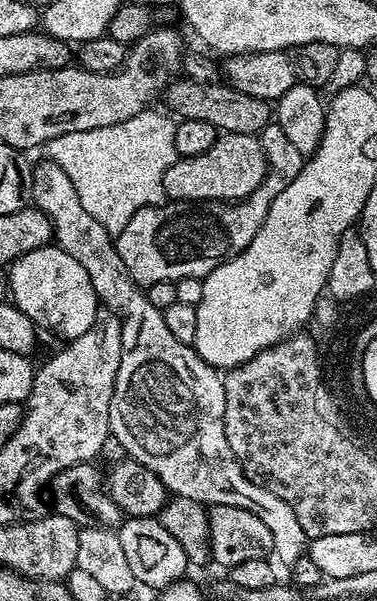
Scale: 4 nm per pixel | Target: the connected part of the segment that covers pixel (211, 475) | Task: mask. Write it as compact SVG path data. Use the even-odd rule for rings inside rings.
M42 160L43 162L35 162L31 173L31 200L30 205L35 207L49 218L54 230L54 241L57 245L73 256L85 272L88 273L89 280L92 281L98 301L102 303L108 311L114 312L121 316L123 327L121 328L121 364L117 368L117 380L113 388L113 400L109 404L109 424L111 425L111 438L119 441L119 446L124 450L126 457L133 462L141 463L145 468L149 468L149 472L153 472L161 480L161 484L165 484L165 488L175 496L180 498L188 498L189 500L197 500L203 503L207 508L212 506L232 506L233 508L245 508L249 512L253 512L253 516L258 516L265 528L269 528L269 532L273 536L273 554L284 562L284 567L290 566L299 558L304 557L309 550L309 539L305 531L301 528L301 524L297 524L297 516L293 512L293 508L289 508L289 504L285 504L285 500L281 500L277 496L273 496L273 492L269 492L265 488L261 488L257 484L253 484L253 480L249 480L249 476L245 476L245 472L241 468L241 464L233 456L233 448L229 448L229 440L225 440L225 388L223 387L223 378L220 371L216 370L205 360L201 360L201 356L195 351L194 345L186 346L181 344L181 340L177 340L177 336L173 336L173 332L169 332L169 327L165 325L163 319L163 311L153 308L153 304L149 304L146 293L140 288L140 285L131 279L129 272L125 268L125 264L119 255L119 249L115 246L115 238L100 222L93 220L93 216L89 216L89 212L85 212L85 204L81 204L81 200L77 196L77 188L73 188L73 184L69 180L69 176L65 176L65 172L56 162L50 160Z

